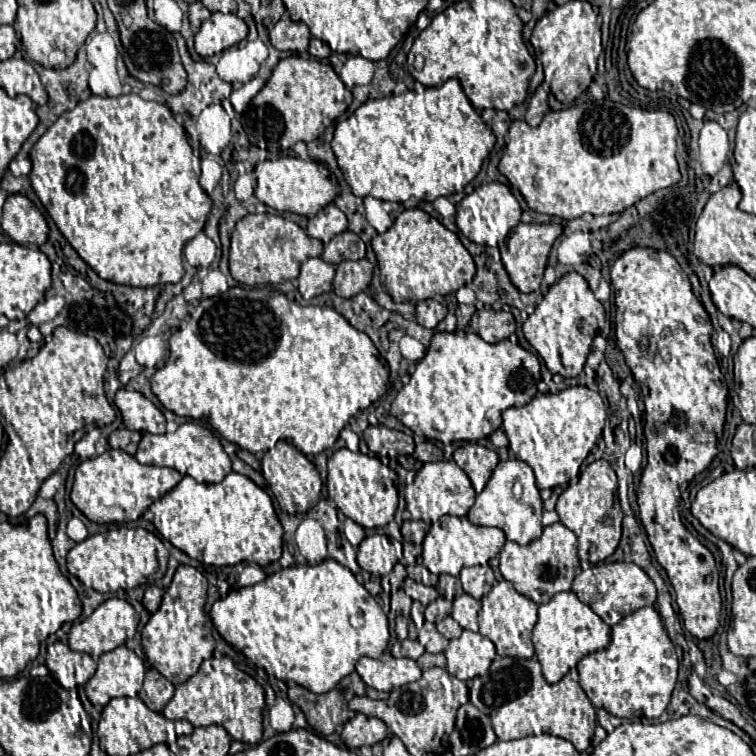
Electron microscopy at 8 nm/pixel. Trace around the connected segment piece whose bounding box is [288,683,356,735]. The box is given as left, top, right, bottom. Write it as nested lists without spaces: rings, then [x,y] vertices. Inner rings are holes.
[[[296,683],[288,685],[288,699],[296,703],[304,715],[308,725],[322,735],[330,735],[338,725],[352,719],[356,713],[348,709],[348,701],[342,689],[332,689],[328,693],[316,695]]]

